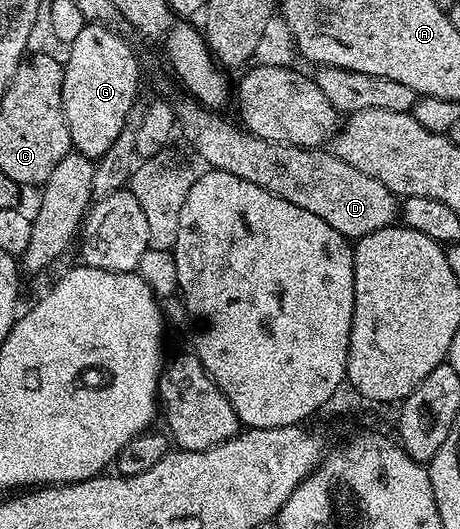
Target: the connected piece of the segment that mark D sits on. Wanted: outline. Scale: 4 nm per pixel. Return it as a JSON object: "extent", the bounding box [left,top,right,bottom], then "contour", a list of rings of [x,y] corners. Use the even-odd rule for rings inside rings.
{"extent":[176,99,399,239],"contour":[[[193,99],[176,104],[176,120],[181,133],[196,153],[212,169],[227,171],[264,187],[294,206],[310,211],[348,239],[358,239],[392,224],[399,215],[399,201],[380,180],[352,167],[333,151],[301,148],[261,139],[238,124],[233,125],[216,110]]]}

